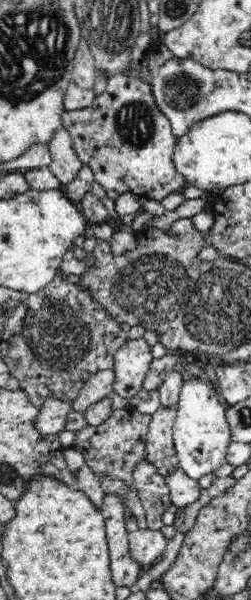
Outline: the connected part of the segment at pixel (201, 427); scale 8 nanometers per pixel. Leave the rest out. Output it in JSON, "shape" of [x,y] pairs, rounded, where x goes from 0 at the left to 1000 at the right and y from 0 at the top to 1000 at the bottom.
{"shape":[[[765,630],[725,640],[701,678],[685,725],[717,780],[745,793],[793,802],[904,770],[904,750],[928,735],[896,693],[900,680],[873,670],[841,642],[797,630]]]}

